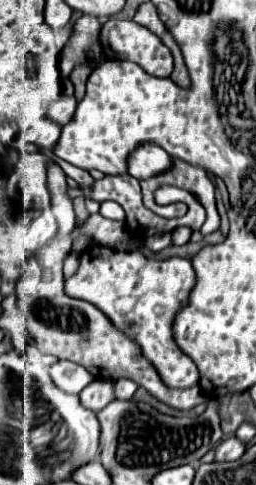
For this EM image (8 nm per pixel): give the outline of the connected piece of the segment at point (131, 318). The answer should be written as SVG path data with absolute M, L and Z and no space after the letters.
M90 245L80 253L78 271L66 279L66 295L84 299L102 309L110 321L128 333L140 347L150 363L154 363L162 381L168 387L194 387L198 385L198 369L194 361L178 351L172 335L176 313L186 307L186 299L194 289L196 275L188 259L172 257L166 261L146 259L140 251L112 251L106 245Z

